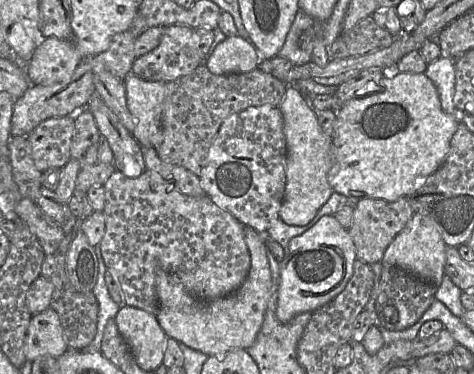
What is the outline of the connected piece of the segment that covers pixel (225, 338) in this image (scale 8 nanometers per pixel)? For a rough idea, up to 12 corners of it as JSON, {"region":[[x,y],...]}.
{"region":[[244,227],[249,273],[199,300],[156,271],[156,319],[208,356],[247,350],[262,327],[272,275],[264,235]]}

